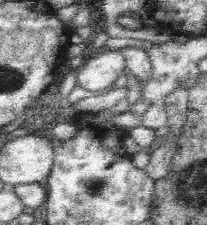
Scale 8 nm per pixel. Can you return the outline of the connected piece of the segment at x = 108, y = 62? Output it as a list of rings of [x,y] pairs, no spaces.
[[[122,51],[93,52],[86,56],[82,69],[77,74],[76,86],[98,93],[109,88],[116,78],[123,76],[124,68]]]

